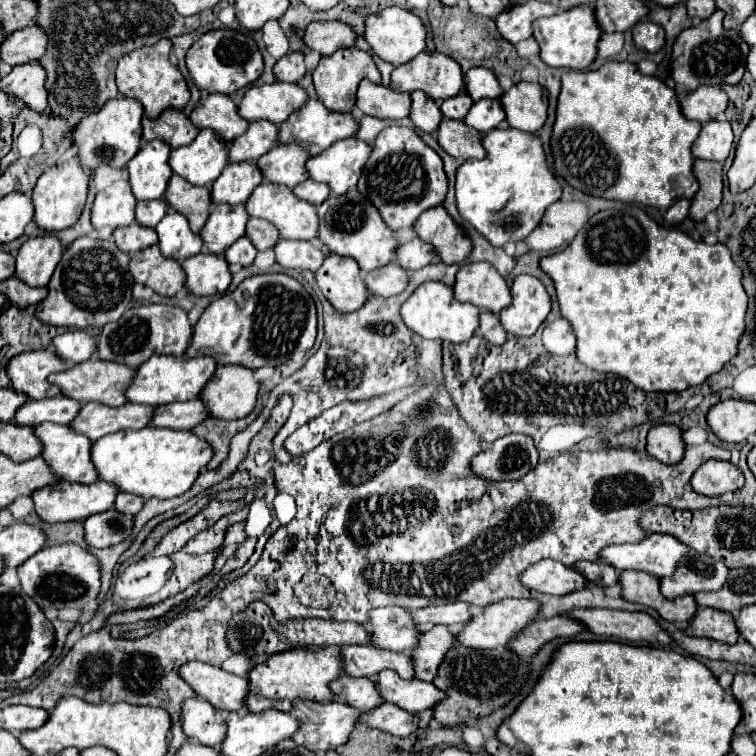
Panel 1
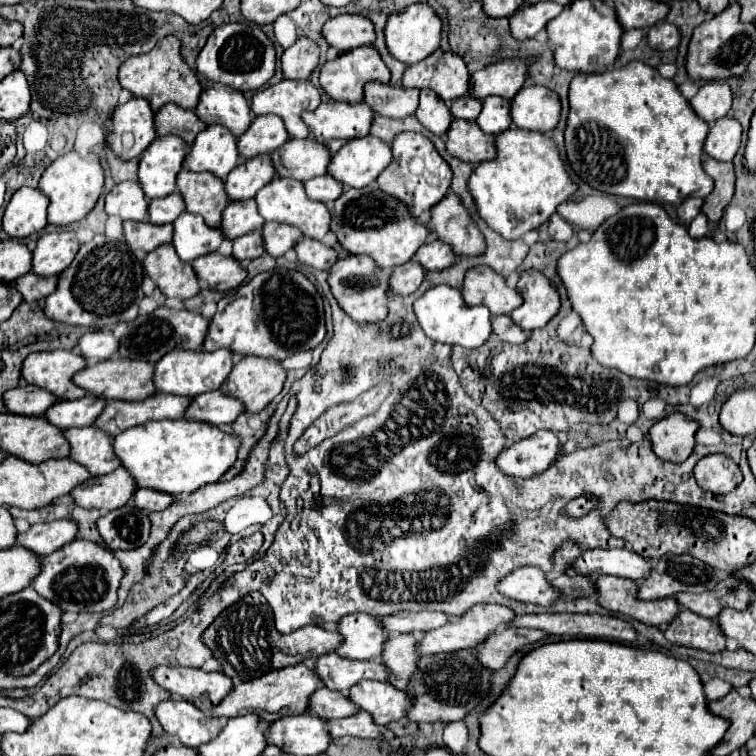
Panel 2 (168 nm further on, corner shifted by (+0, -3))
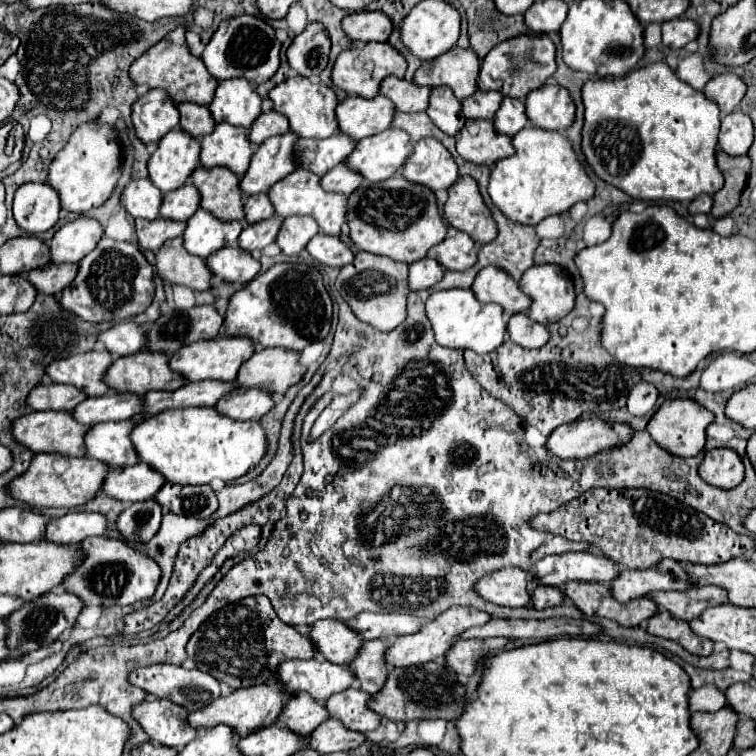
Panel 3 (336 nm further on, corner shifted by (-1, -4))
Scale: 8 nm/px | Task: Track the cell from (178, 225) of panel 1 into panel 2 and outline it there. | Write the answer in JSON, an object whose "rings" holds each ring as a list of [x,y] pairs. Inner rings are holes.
{"rings":[[[182,212],[172,226],[174,226],[172,244],[182,262],[192,262],[204,254],[214,252],[224,240],[220,230],[208,228],[204,220],[196,214]]]}

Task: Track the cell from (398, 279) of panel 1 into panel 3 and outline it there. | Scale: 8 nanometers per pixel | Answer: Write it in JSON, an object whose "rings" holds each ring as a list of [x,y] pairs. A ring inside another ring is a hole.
{"rings":[[[421,259],[409,265],[409,289],[411,291],[421,291],[429,289],[435,283],[439,283],[445,275],[445,269],[435,261],[435,259]]]}

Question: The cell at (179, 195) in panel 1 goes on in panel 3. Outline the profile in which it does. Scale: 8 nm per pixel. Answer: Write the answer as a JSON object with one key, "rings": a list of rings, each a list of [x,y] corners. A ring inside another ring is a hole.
{"rings":[[[227,167],[197,169],[191,175],[191,183],[201,191],[201,207],[225,221],[241,221],[243,191],[239,189],[239,175]]]}

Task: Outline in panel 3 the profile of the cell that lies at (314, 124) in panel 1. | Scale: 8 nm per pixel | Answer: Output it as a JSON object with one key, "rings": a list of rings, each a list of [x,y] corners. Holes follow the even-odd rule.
{"rings":[[[383,95],[373,99],[347,97],[337,105],[339,131],[349,133],[355,141],[385,131],[395,117],[395,105]]]}

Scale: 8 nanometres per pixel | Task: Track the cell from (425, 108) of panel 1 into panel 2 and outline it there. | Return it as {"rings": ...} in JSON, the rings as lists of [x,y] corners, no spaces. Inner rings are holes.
{"rings":[[[428,88],[420,90],[420,106],[416,110],[416,118],[426,130],[430,130],[436,136],[446,134],[452,122],[452,114],[448,106],[442,102],[442,98],[434,90],[428,90]]]}

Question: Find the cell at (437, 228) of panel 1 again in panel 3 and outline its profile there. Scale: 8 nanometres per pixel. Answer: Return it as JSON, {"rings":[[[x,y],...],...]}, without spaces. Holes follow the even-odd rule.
{"rings":[[[463,175],[449,187],[449,199],[443,205],[447,225],[469,233],[479,245],[485,245],[497,237],[497,223],[485,205],[479,185],[473,177]]]}

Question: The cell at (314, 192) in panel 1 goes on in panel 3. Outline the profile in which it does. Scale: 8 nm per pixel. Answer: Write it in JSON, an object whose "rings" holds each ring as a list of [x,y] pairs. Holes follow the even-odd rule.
{"rings":[[[345,163],[333,167],[333,169],[321,179],[321,185],[325,187],[325,191],[343,193],[343,195],[351,195],[361,183],[363,183],[363,175],[361,175],[359,171],[353,171],[353,169],[347,167]]]}

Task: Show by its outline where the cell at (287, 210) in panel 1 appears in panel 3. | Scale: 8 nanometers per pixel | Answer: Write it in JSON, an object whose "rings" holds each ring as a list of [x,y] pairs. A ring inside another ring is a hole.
{"rings":[[[297,169],[291,175],[283,177],[269,189],[269,197],[273,199],[275,213],[281,217],[289,215],[313,215],[321,227],[323,233],[327,235],[339,235],[341,225],[345,223],[347,215],[347,197],[341,193],[329,193],[321,187],[321,177],[313,175],[307,169]]]}

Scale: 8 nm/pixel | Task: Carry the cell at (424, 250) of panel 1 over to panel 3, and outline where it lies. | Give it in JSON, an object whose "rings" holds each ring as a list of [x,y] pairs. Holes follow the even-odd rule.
{"rings":[[[467,233],[447,235],[439,245],[429,251],[429,257],[437,259],[449,271],[465,271],[477,263],[479,245]]]}

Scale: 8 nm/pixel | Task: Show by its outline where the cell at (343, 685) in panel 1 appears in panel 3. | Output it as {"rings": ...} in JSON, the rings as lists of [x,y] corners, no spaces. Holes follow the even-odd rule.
{"rings":[[[297,693],[291,695],[289,701],[283,705],[277,723],[297,735],[309,735],[327,717],[329,713],[325,711],[325,705],[317,703],[315,699],[309,699],[309,695],[305,693]]]}

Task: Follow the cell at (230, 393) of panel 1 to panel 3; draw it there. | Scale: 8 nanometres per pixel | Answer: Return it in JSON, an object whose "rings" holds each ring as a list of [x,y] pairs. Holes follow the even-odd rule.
{"rings":[[[265,347],[265,349],[257,349],[253,357],[249,359],[249,363],[241,367],[237,375],[237,385],[239,387],[269,387],[269,391],[273,391],[275,395],[283,395],[291,385],[303,379],[305,371],[307,369],[299,365],[299,351],[285,349],[285,347]]]}

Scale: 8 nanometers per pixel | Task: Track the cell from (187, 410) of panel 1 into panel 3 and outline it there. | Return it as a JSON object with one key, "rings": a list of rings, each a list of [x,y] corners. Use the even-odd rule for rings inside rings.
{"rings":[[[239,387],[237,391],[231,391],[217,403],[217,411],[223,415],[229,415],[231,419],[245,421],[245,419],[261,419],[269,409],[273,409],[275,399],[273,393],[267,389],[247,389]]]}

